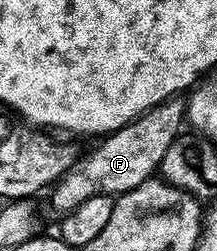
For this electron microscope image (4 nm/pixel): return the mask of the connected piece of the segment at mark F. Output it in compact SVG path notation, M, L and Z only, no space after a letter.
M174 97L164 103L155 105L145 111L137 119L111 135L106 135L89 156L80 158L73 168L62 179L57 180L48 192L49 203L64 213L75 209L75 205L83 205L87 197L96 195L112 195L114 197L135 189L135 185L143 185L143 181L154 178L158 174L163 156L177 136L182 134L187 123L187 103L184 98Z

